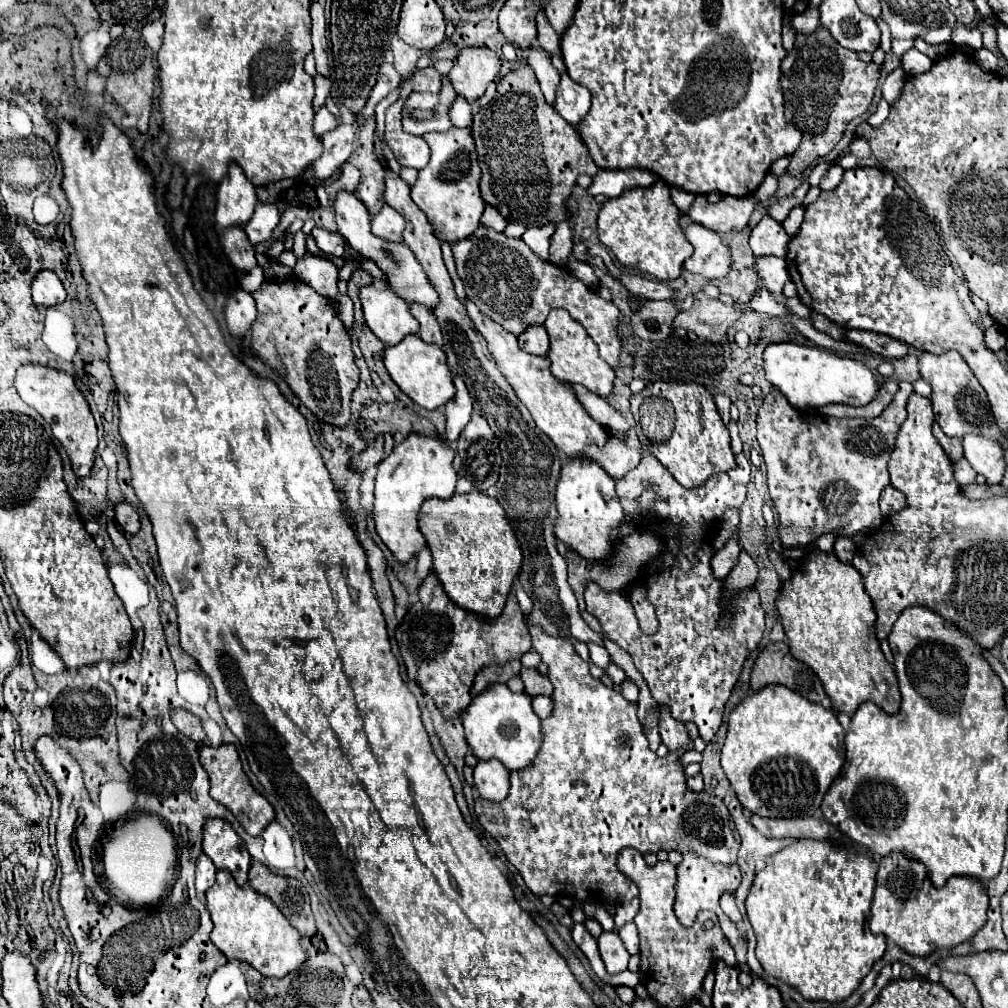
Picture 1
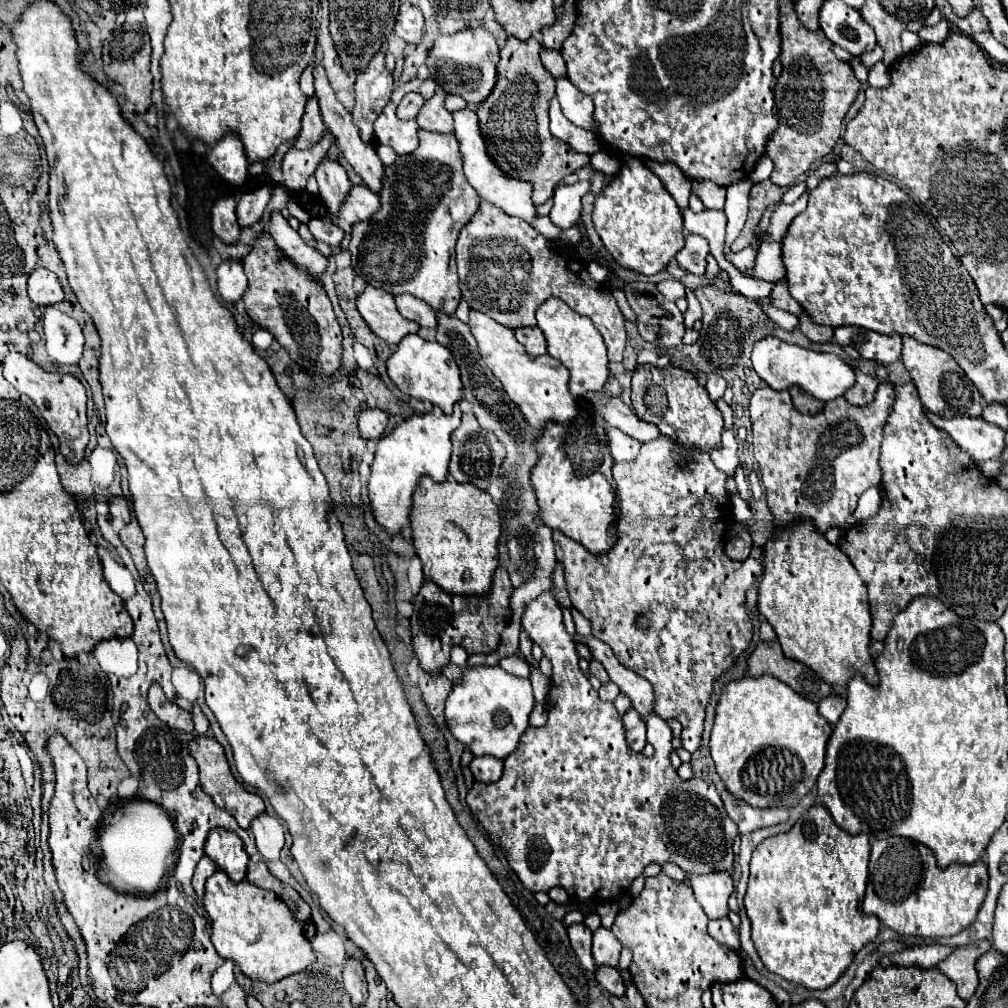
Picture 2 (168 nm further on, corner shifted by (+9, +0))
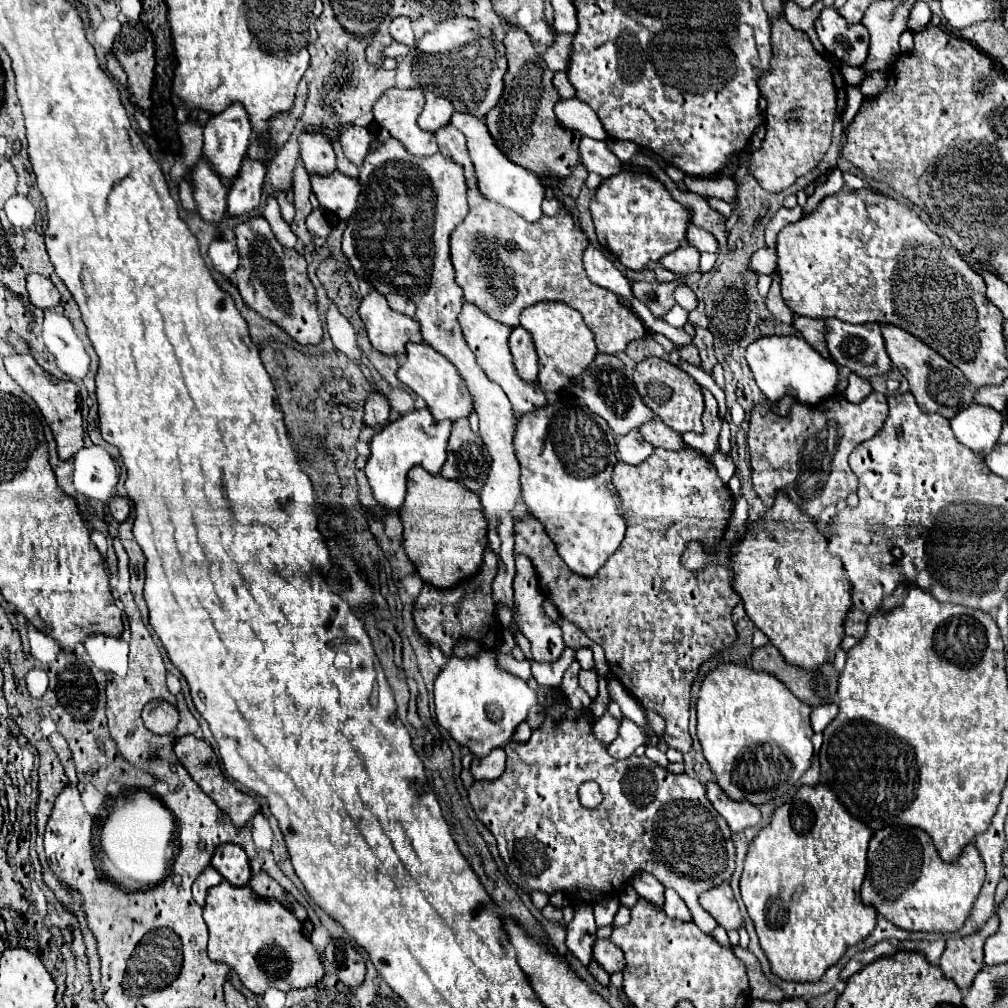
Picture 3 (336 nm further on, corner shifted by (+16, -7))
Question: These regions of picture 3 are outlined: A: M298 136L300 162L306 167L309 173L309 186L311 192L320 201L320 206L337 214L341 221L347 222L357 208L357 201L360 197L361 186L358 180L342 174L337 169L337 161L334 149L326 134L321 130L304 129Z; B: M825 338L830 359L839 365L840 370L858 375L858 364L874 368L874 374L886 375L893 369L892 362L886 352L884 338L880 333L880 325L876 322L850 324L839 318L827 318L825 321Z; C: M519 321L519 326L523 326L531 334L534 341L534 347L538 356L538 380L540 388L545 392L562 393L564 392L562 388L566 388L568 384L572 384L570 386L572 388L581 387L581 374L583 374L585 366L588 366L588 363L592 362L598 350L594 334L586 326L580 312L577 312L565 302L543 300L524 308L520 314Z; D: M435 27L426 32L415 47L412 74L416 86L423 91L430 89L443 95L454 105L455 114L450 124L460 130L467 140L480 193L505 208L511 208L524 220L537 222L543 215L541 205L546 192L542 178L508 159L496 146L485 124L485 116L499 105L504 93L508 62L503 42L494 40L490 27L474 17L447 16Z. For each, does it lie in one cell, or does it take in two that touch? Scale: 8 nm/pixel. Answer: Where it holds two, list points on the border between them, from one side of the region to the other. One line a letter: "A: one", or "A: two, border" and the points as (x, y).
A: two, border (336, 169), (325, 174), (318, 172), (309, 173)
B: one
C: one
D: two, border (455, 111), (469, 112), (484, 119)

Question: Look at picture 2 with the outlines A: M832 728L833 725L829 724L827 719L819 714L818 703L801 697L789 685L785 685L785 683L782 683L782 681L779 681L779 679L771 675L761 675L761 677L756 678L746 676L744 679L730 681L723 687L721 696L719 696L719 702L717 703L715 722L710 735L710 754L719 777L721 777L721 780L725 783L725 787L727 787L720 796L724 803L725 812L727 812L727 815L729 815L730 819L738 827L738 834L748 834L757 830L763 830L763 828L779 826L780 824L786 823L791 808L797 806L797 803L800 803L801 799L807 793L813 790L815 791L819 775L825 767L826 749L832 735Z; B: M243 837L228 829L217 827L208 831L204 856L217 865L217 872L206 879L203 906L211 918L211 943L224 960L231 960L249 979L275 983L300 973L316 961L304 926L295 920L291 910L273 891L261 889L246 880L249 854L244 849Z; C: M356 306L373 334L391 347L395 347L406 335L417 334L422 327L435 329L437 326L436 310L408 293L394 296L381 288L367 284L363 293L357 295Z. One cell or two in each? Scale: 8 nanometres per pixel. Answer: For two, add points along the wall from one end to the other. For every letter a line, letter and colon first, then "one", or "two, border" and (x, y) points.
A: two, border (725, 790), (751, 806), (783, 808), (788, 811)
B: two, border (218, 869), (220, 868), (234, 881), (245, 880)
C: two, border (394, 296), (395, 306), (398, 311), (421, 327)

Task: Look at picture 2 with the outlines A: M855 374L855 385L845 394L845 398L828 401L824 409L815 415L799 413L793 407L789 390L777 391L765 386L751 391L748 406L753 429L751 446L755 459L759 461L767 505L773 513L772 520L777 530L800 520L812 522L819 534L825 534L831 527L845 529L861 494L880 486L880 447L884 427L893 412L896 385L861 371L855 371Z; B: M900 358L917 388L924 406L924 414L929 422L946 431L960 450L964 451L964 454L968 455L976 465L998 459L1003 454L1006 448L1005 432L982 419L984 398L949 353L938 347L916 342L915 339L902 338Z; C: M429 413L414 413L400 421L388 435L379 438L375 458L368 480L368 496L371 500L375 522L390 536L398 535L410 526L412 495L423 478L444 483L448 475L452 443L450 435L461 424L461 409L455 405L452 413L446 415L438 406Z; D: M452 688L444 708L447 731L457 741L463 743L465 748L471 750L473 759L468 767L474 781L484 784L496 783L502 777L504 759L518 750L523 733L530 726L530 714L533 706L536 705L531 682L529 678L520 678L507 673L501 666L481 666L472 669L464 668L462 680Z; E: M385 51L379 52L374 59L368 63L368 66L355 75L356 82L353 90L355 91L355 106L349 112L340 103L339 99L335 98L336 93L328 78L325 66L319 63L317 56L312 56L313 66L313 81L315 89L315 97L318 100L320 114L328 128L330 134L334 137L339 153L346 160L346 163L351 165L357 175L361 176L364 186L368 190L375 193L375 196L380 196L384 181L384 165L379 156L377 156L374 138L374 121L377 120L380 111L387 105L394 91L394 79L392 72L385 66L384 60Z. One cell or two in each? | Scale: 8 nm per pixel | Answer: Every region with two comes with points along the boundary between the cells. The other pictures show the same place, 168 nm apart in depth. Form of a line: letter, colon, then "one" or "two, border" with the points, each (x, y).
A: two, border (881, 381), (876, 389), (874, 398), (868, 405), (855, 406), (844, 399)
B: two, border (924, 407), (942, 418), (954, 416), (981, 418)
C: one
D: two, border (473, 756), (491, 754), (503, 760)
E: two, border (350, 112), (351, 121), (358, 131), (359, 137), (364, 142), (372, 145)

